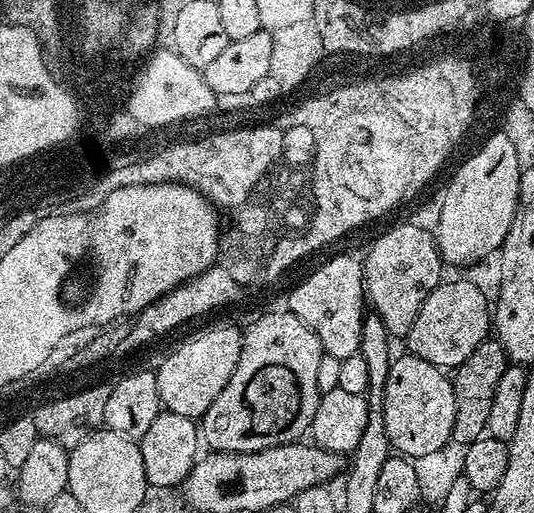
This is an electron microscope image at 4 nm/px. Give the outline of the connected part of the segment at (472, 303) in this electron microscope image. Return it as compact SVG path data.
M442 280L423 299L423 307L419 307L419 316L411 323L411 331L407 338L408 352L419 359L427 359L427 363L438 365L446 371L452 371L479 347L479 343L487 340L491 333L491 301L473 281Z

